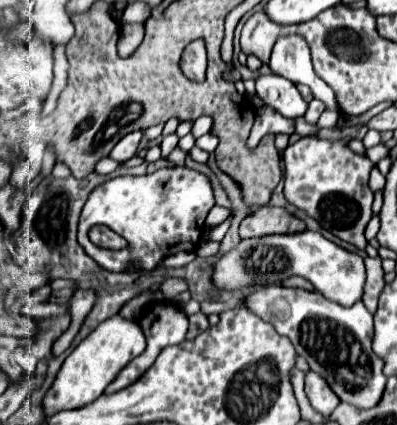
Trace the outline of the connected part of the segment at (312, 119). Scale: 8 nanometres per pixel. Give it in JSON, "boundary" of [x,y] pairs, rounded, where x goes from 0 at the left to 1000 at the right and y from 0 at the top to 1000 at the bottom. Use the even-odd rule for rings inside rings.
{"boundary":[[[788,231],[783,240],[778,240],[778,259],[773,259],[773,268],[768,268],[768,282],[778,287],[778,292],[793,292],[798,287],[798,278],[809,273],[809,264],[819,259],[819,245],[809,240],[809,235],[798,235],[798,231]]]}

